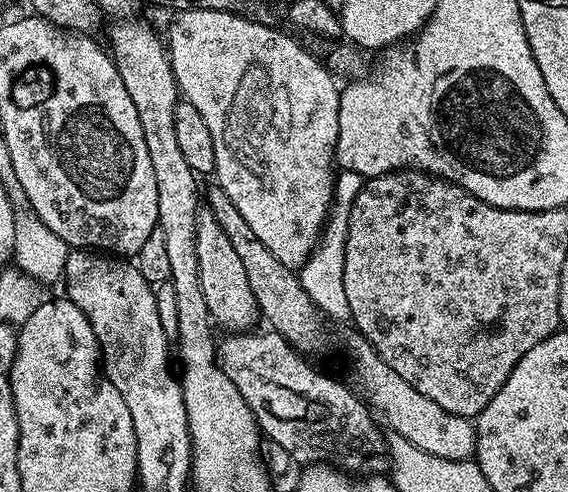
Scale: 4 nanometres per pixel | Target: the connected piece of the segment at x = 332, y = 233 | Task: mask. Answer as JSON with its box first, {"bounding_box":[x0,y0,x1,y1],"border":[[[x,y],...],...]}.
{"bounding_box":[300,170,365,318],"border":[[[340,170],[334,178],[334,201],[328,215],[328,221],[324,223],[319,243],[312,255],[300,267],[300,283],[302,288],[314,300],[317,310],[321,315],[329,314],[332,318],[345,318],[350,315],[350,303],[346,300],[346,292],[342,284],[342,268],[344,267],[344,245],[346,244],[346,232],[348,231],[348,213],[358,196],[358,192],[365,184],[358,172]]]}

